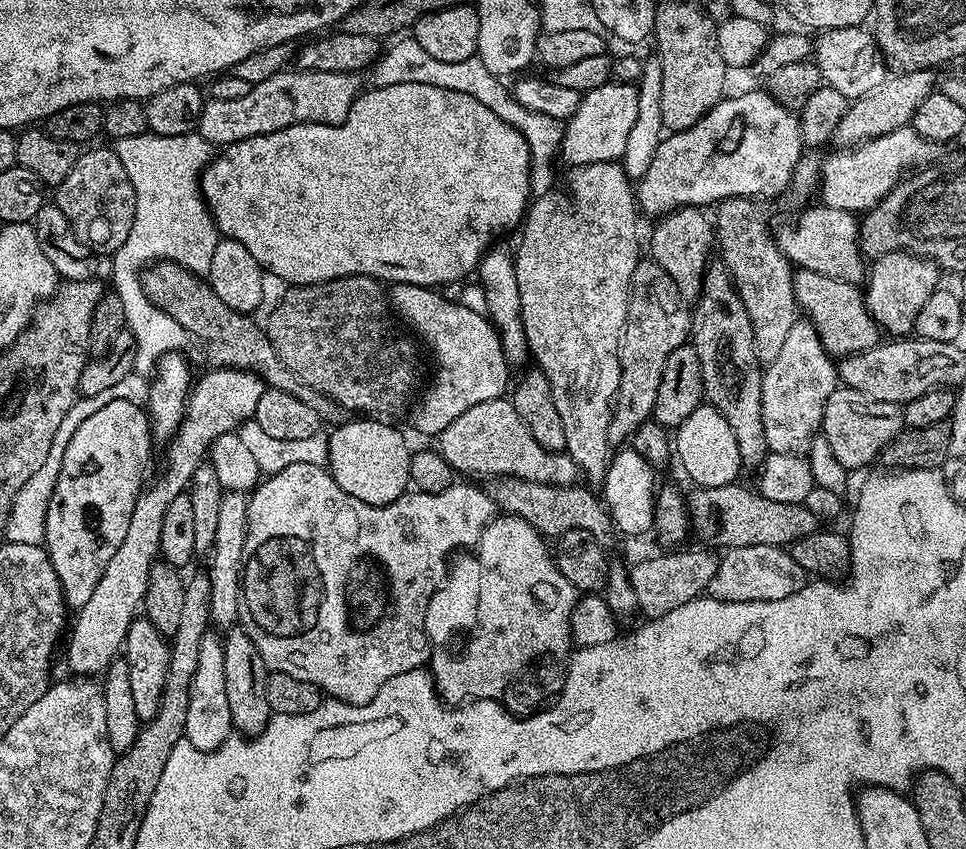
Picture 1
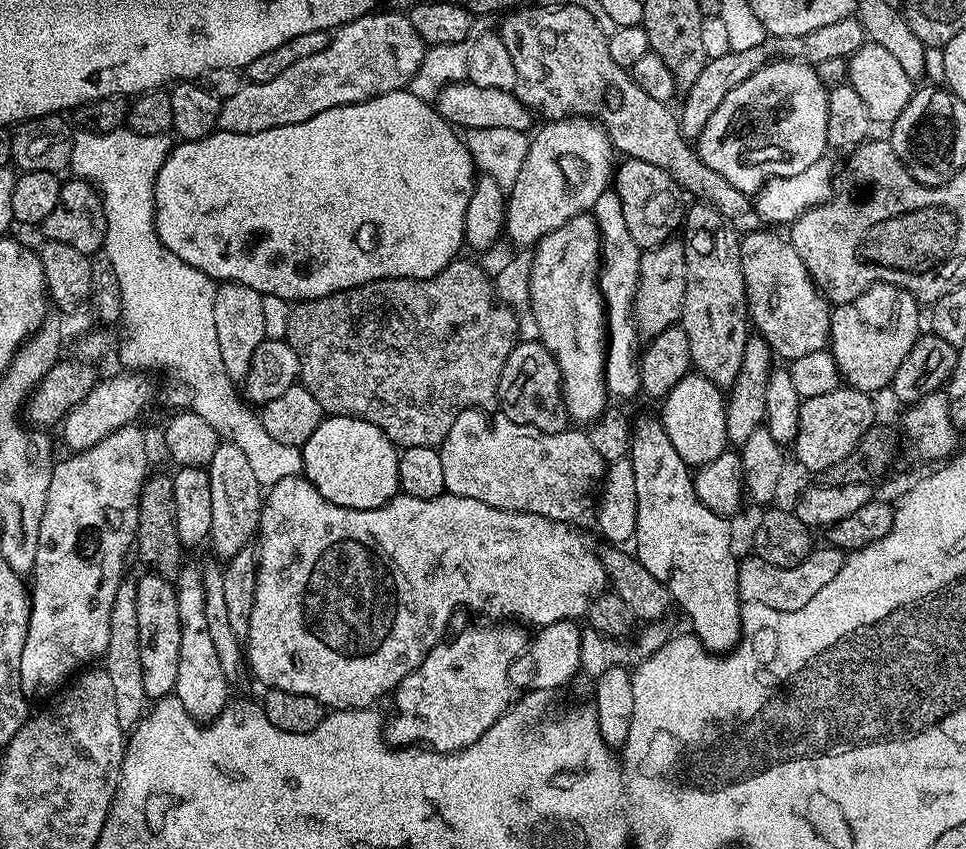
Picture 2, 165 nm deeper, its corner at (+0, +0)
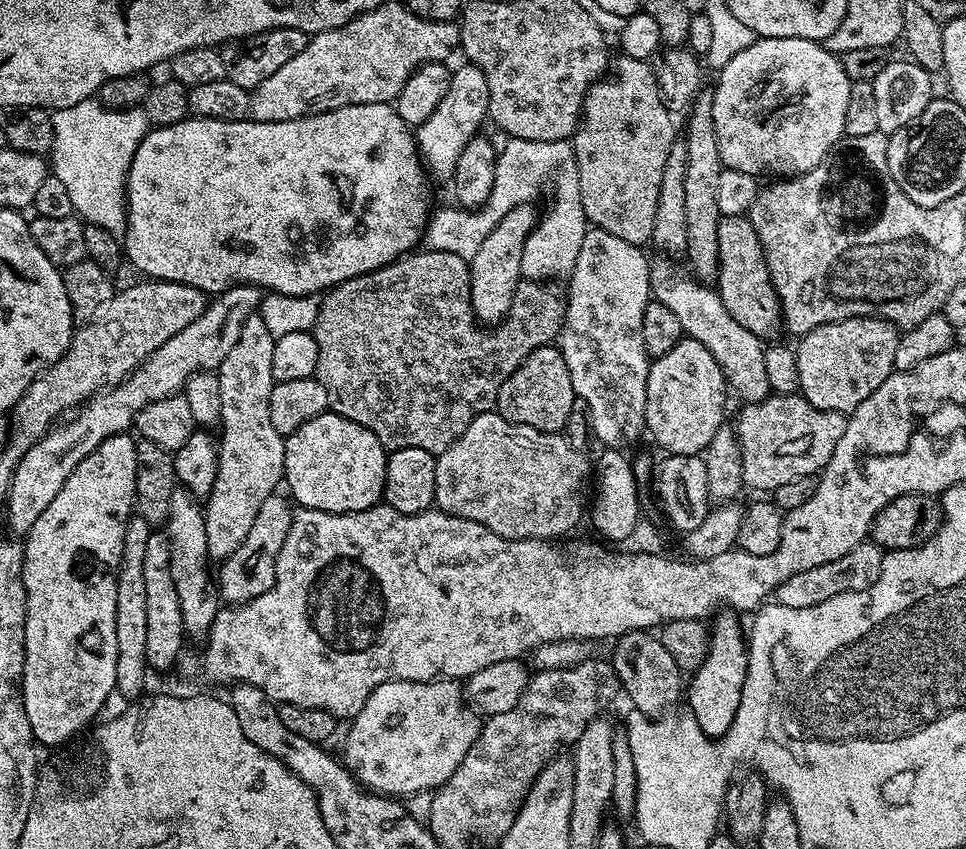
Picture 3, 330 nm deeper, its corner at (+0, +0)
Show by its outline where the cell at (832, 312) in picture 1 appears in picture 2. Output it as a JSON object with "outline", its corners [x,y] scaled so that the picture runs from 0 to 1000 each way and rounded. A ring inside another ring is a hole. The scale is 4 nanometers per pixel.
{"outline":[[[784,271],[766,278],[766,312],[770,340],[774,347],[774,370],[782,390],[794,402],[800,416],[812,426],[819,426],[840,415],[851,415],[858,409],[859,384],[861,383],[861,363],[852,344],[849,343],[822,290],[803,271]]]}

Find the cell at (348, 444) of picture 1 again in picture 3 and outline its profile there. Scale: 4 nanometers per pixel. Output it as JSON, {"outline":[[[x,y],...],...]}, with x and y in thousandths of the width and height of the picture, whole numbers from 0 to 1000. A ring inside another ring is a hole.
{"outline":[[[341,483],[296,515],[293,569],[312,598],[346,605],[374,603],[394,592],[401,548],[402,532],[387,510]]]}

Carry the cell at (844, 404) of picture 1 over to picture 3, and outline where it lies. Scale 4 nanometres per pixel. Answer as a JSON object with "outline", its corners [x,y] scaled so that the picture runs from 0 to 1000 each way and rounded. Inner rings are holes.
{"outline":[[[798,464],[787,475],[771,475],[766,491],[760,498],[762,519],[768,535],[768,558],[771,571],[775,576],[784,575],[784,581],[799,582],[810,568],[818,568],[821,563],[845,561],[852,557],[853,550],[859,544],[859,535],[863,535],[863,525],[872,517],[876,508],[878,490],[873,485],[856,485],[839,478],[827,464],[808,466]]]}

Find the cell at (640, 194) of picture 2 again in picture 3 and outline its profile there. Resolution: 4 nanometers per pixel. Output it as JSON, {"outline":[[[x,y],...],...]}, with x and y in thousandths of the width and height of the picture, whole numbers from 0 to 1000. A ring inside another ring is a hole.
{"outline":[[[645,64],[639,67],[636,71],[638,90],[622,92],[609,102],[600,145],[590,161],[592,187],[596,191],[602,247],[610,265],[627,271],[627,276],[636,276],[636,280],[644,280],[644,285],[667,290],[675,282],[681,224],[685,224],[685,200],[689,200],[694,172],[702,164],[702,146],[700,151],[697,133],[685,120],[674,74]]]}

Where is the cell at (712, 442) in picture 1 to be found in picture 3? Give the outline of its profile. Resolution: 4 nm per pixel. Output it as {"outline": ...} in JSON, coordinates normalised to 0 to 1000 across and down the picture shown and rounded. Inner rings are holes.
{"outline":[[[713,398],[704,400],[702,408],[698,408],[698,412],[689,412],[689,417],[678,420],[672,428],[667,494],[670,512],[675,512],[680,525],[688,528],[688,534],[698,537],[725,537],[735,516],[739,516],[739,511],[743,511],[743,506],[751,503],[749,462],[752,463],[751,445],[735,412],[731,412],[727,403]]]}

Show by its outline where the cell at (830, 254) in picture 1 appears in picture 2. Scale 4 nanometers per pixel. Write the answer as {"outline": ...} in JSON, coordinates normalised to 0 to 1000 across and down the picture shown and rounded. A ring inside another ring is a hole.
{"outline":[[[573,7],[564,9],[542,9],[530,12],[521,20],[516,32],[516,40],[532,73],[534,84],[534,114],[545,124],[556,138],[564,137],[567,144],[587,141],[589,139],[608,139],[623,147],[625,157],[634,165],[634,173],[639,180],[647,179],[647,185],[665,191],[673,191],[673,196],[681,196],[694,205],[700,220],[712,226],[724,239],[733,240],[756,267],[763,274],[782,273],[788,267],[789,260],[783,253],[783,244],[776,237],[775,227],[765,226],[743,200],[735,200],[731,191],[727,191],[719,176],[709,165],[704,153],[704,143],[699,131],[695,132],[692,122],[679,119],[669,111],[658,97],[654,94],[654,86],[649,80],[640,78],[636,67],[631,65],[629,44],[619,35],[615,21],[602,7]]]}

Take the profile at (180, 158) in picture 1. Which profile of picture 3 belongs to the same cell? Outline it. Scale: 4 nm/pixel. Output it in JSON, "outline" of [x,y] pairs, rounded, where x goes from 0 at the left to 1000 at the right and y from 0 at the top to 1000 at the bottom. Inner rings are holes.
{"outline":[[[102,117],[86,118],[81,120],[81,125],[68,125],[60,127],[54,132],[54,147],[56,148],[56,172],[52,180],[52,203],[60,210],[60,214],[68,218],[68,225],[72,227],[72,238],[75,239],[75,249],[87,264],[96,264],[97,266],[106,266],[106,271],[114,271],[121,276],[127,276],[133,272],[133,201],[135,200],[135,191],[139,186],[139,181],[143,177],[143,172],[147,167],[147,163],[155,153],[155,145],[152,135],[149,133],[148,126],[131,127],[130,130],[118,130],[105,122]]]}

